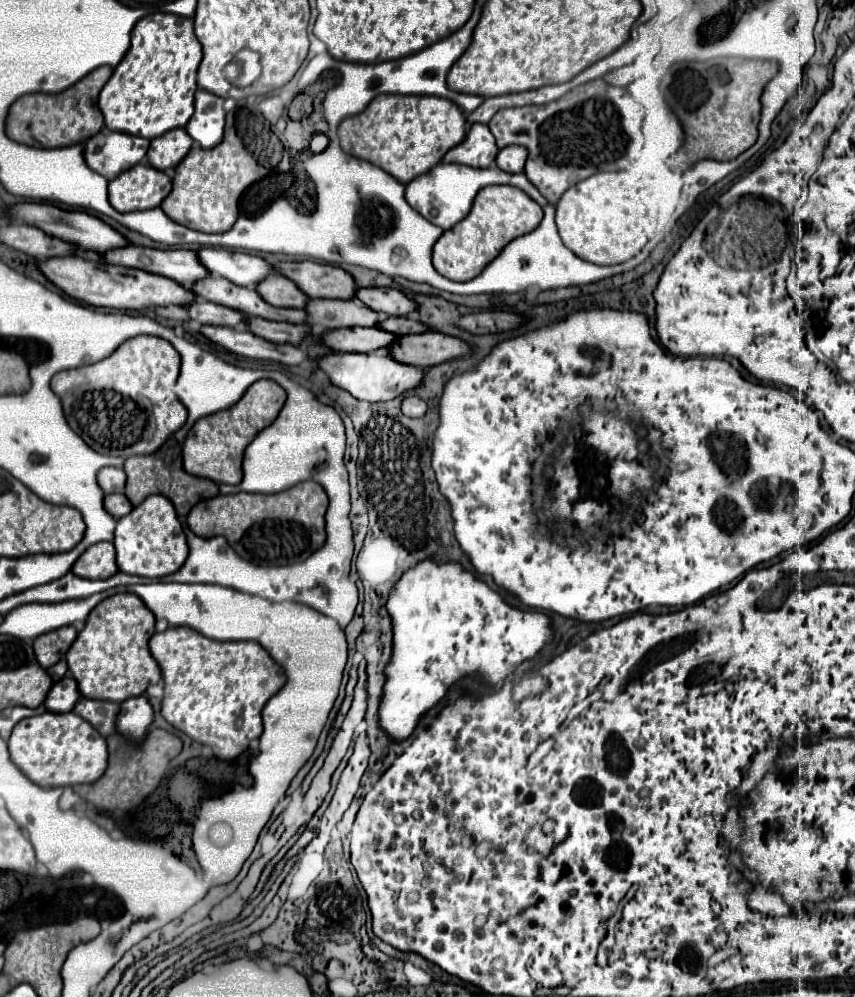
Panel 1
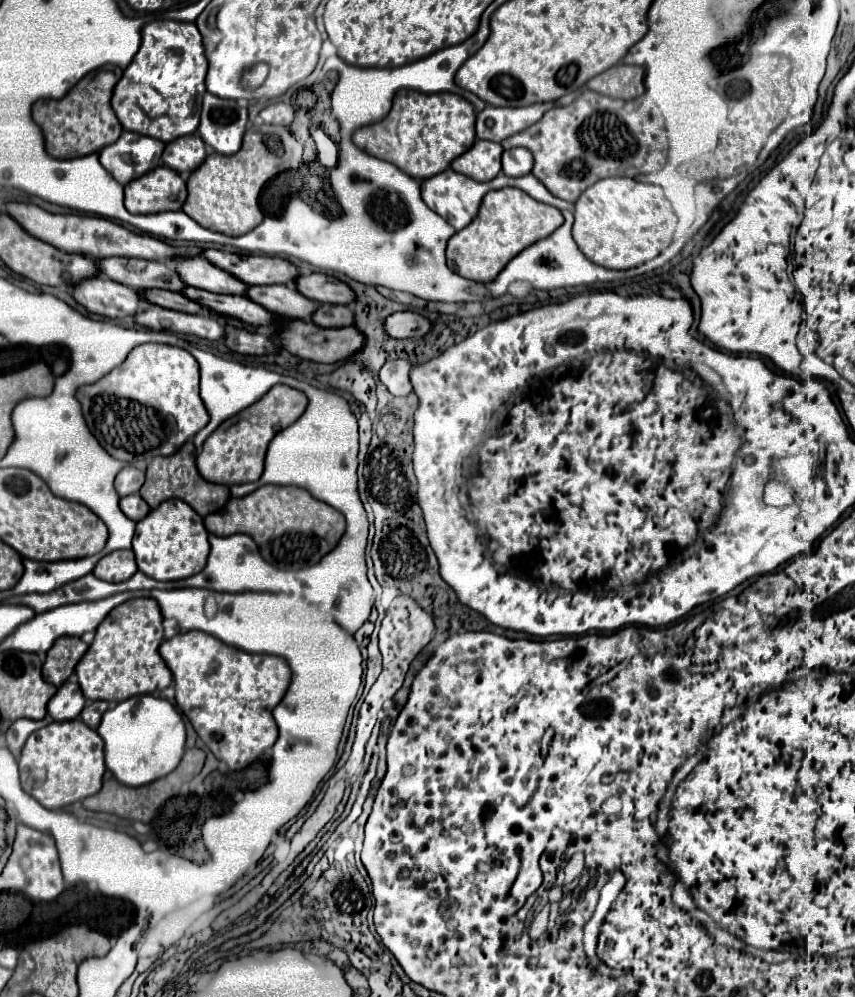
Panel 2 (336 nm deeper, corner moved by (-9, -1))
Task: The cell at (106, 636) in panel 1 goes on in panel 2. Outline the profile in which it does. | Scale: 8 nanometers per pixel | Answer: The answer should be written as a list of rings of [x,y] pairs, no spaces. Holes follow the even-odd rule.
[[[134,598],[120,606],[116,606],[108,618],[96,628],[94,642],[90,644],[90,650],[82,656],[82,660],[76,666],[78,684],[84,690],[84,696],[90,700],[106,700],[106,702],[120,702],[128,700],[136,694],[154,694],[164,690],[172,682],[172,674],[168,666],[162,662],[162,656],[158,654],[158,646],[162,644],[162,614],[160,606],[156,606],[156,600],[152,598]]]

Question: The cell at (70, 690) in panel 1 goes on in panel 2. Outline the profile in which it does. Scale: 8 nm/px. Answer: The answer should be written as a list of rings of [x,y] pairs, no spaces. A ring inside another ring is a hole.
[[[64,682],[48,702],[48,714],[54,720],[74,720],[80,716],[86,698],[76,682]]]

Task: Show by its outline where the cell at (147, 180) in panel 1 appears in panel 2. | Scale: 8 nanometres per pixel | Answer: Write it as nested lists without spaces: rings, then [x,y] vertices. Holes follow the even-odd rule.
[[[168,166],[150,170],[148,174],[124,186],[126,208],[132,214],[154,214],[180,210],[186,202],[186,182]]]

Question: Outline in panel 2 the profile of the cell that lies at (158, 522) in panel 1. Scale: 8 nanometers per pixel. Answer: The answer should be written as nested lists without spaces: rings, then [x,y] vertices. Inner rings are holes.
[[[176,498],[166,500],[136,524],[132,550],[136,554],[138,570],[156,580],[190,578],[206,566],[206,558],[210,554],[208,530],[204,528],[202,516],[198,516],[186,502]]]

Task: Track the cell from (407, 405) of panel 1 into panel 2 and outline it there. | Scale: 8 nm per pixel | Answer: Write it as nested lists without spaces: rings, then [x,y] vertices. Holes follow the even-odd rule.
[[[390,360],[378,370],[380,382],[390,390],[394,396],[406,396],[412,392],[412,384],[408,378],[408,360]]]

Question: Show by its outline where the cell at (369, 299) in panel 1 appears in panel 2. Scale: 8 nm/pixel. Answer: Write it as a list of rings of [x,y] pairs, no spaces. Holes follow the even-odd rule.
[[[320,272],[298,276],[296,290],[314,302],[328,302],[328,304],[350,304],[354,300],[352,290],[334,276],[326,276]]]

